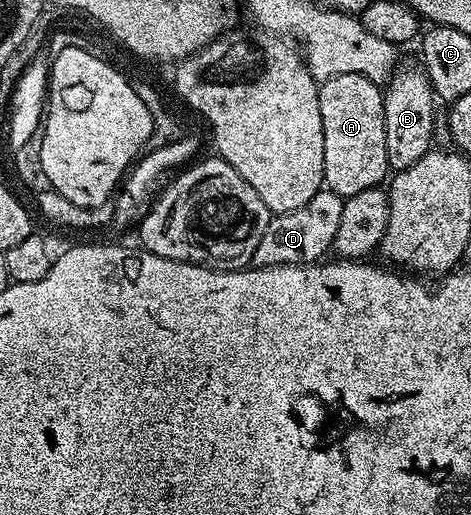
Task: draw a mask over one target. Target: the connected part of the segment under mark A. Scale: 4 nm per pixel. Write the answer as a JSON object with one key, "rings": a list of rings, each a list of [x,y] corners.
{"rings":[[[356,73],[333,75],[320,84],[321,131],[325,139],[323,184],[345,199],[357,195],[357,191],[382,186],[388,176],[383,95],[380,86]]]}

